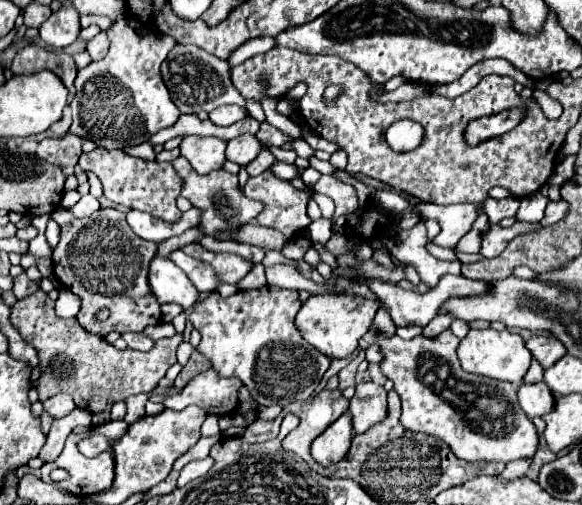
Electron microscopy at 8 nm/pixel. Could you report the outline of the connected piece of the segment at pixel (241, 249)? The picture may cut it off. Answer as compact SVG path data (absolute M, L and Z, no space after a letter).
M203 236L203 238L199 238L197 242L203 244L203 246L205 246L207 250L211 250L211 252L235 253L254 263L262 262L265 256L265 250L263 250L263 248L237 241L219 241L214 238L209 238L209 236Z

